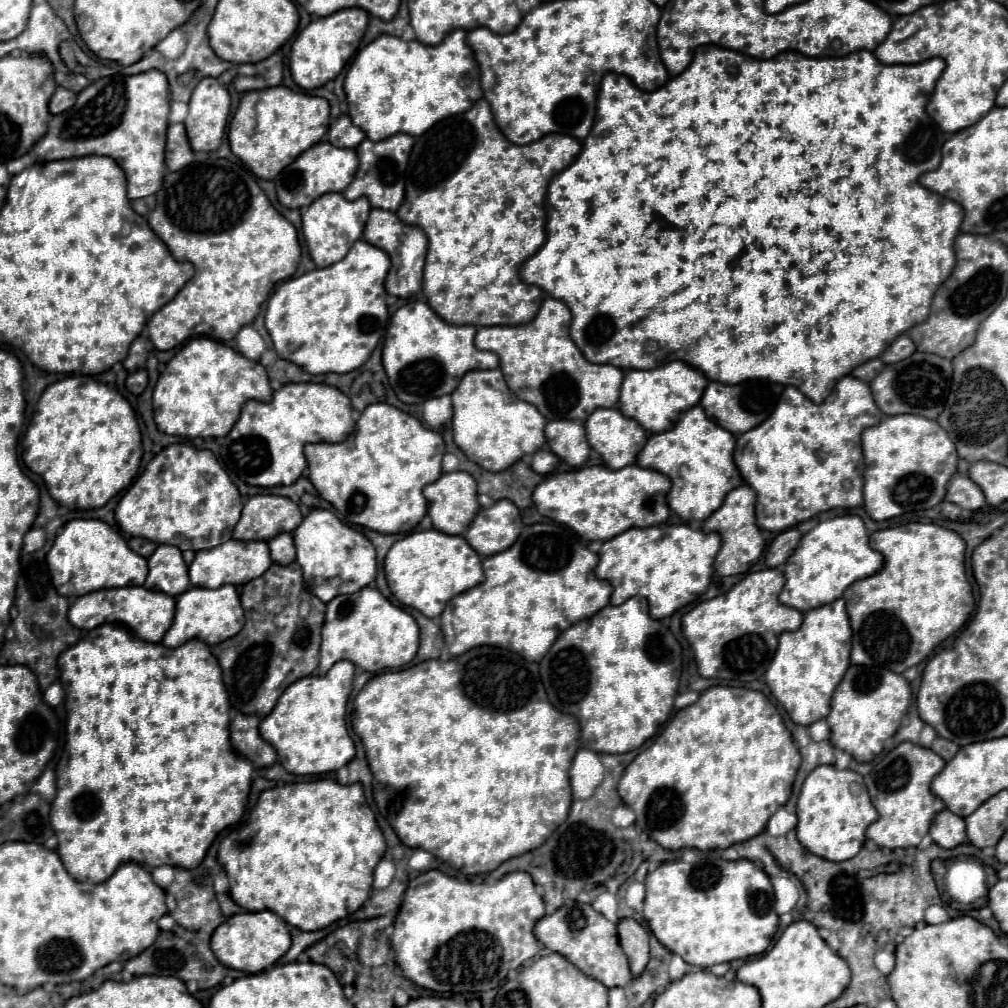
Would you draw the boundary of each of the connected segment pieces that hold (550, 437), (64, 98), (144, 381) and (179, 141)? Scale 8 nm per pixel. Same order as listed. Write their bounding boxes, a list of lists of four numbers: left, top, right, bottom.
[[546,419,590,467],[50,87,76,115],[126,369,148,395],[166,123,194,171]]

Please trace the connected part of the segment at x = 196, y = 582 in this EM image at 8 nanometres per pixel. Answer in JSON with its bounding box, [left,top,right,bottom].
[188,539,272,589]

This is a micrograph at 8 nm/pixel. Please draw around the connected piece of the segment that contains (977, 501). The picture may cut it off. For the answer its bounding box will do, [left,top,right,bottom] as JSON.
[946,475,986,511]

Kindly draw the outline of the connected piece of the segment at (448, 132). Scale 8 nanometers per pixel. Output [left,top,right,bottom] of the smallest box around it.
[396,99,582,327]

